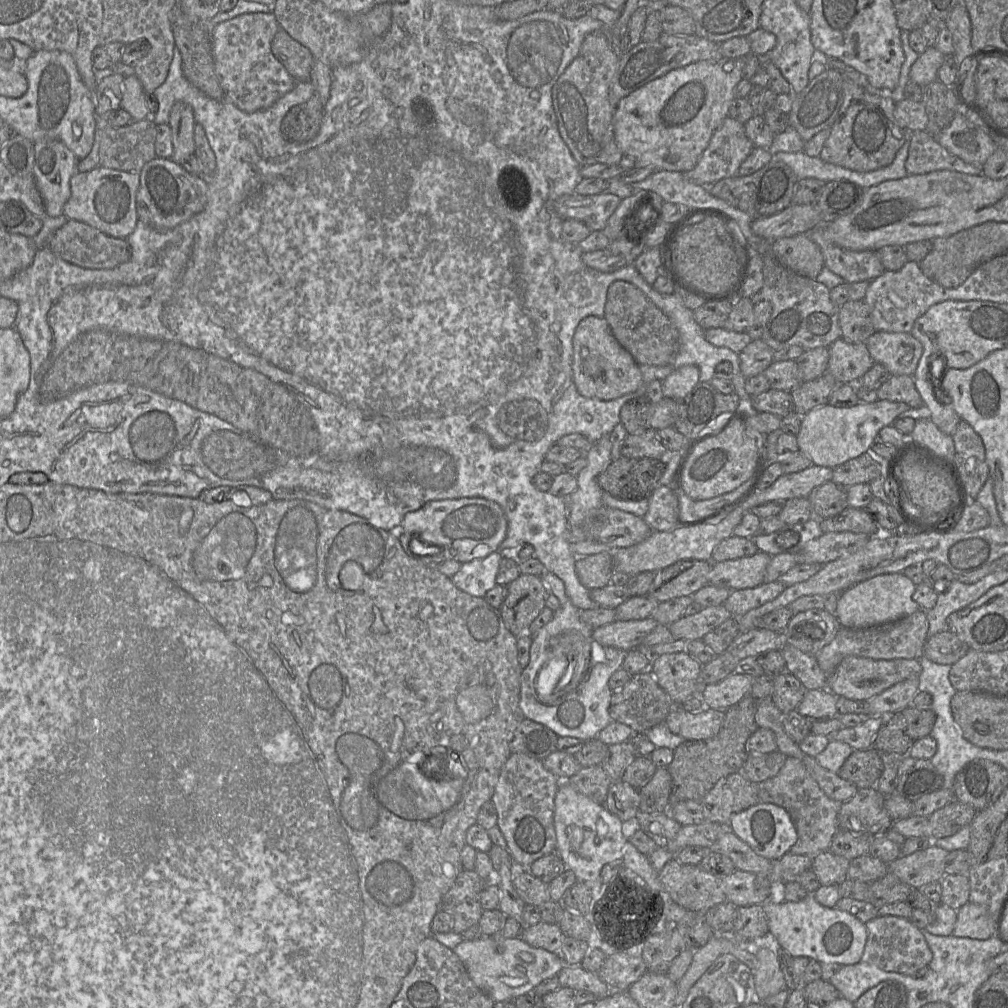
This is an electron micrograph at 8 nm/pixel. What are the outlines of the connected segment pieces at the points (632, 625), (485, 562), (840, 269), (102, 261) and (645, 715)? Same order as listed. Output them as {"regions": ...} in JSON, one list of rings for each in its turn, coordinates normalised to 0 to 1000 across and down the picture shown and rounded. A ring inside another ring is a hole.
{"regions":[[[[647,612],[635,615],[611,615],[594,623],[590,623],[587,634],[594,639],[619,646],[626,646],[637,640],[653,618]]],[[[495,547],[479,554],[458,559],[454,567],[447,572],[456,585],[472,592],[480,592],[491,582],[498,550]]],[[[817,222],[806,228],[803,233],[813,244],[817,264],[842,282],[864,279],[878,269],[870,249],[847,249],[829,243],[817,235]]],[[[67,219],[56,228],[47,244],[56,254],[85,267],[111,267],[129,258],[130,246],[124,237],[108,234],[79,219]]],[[[643,664],[626,671],[619,682],[607,688],[604,709],[607,715],[623,719],[630,727],[640,727],[647,721],[658,717],[667,703],[667,694]]]]}

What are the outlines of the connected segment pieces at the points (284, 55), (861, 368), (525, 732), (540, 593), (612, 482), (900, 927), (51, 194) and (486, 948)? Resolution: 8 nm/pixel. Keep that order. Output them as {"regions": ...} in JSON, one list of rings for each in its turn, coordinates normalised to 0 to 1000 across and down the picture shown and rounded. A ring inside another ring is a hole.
{"regions":[[[[277,29],[272,35],[269,52],[293,81],[307,81],[313,58],[283,30]]],[[[832,335],[821,348],[819,371],[830,381],[849,381],[867,361],[858,340],[844,340]]],[[[521,712],[511,726],[506,743],[508,747],[519,747],[539,754],[554,745],[554,731],[544,721]]],[[[517,569],[503,581],[503,590],[496,602],[501,621],[511,631],[523,627],[527,618],[539,606],[546,585],[538,572]]],[[[624,454],[606,457],[592,474],[599,488],[620,497],[643,496],[660,468],[659,454]]],[[[870,909],[861,914],[860,935],[854,950],[855,954],[867,957],[877,963],[890,964],[907,968],[918,961],[925,952],[923,942],[916,925],[901,912],[890,909]]],[[[54,138],[33,142],[35,160],[33,176],[43,197],[48,214],[63,213],[63,206],[70,194],[69,178],[77,171],[77,158],[65,144]]],[[[495,928],[479,929],[474,933],[460,933],[449,943],[467,972],[491,995],[510,994],[515,988],[528,985],[537,974],[553,968],[560,959],[555,945],[528,939],[517,930],[500,932]]]]}

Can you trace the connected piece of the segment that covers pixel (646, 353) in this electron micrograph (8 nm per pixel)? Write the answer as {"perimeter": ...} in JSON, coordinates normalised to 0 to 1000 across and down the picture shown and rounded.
{"perimeter":[[[611,279],[603,286],[600,316],[612,336],[634,362],[668,362],[675,344],[675,333],[665,315],[655,308],[632,284]]]}

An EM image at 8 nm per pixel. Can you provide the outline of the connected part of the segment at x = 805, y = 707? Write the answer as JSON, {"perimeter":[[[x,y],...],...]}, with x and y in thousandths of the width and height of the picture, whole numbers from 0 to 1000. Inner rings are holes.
{"perimeter":[[[822,684],[802,685],[790,705],[805,719],[831,710],[830,690]]]}

